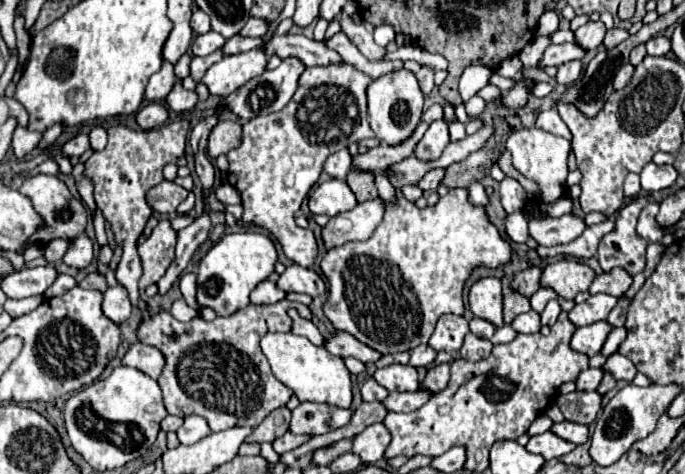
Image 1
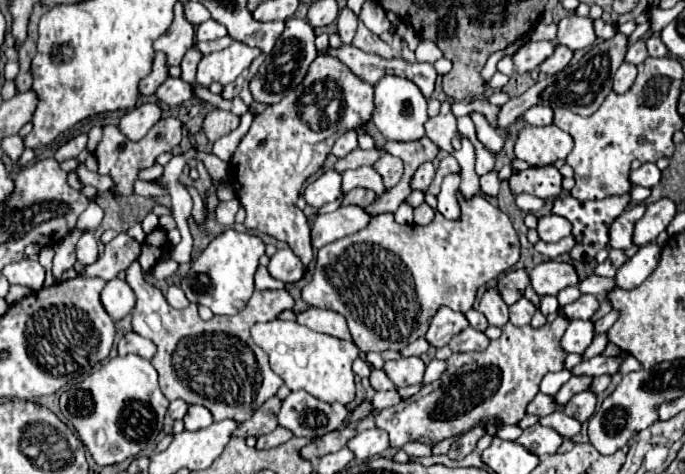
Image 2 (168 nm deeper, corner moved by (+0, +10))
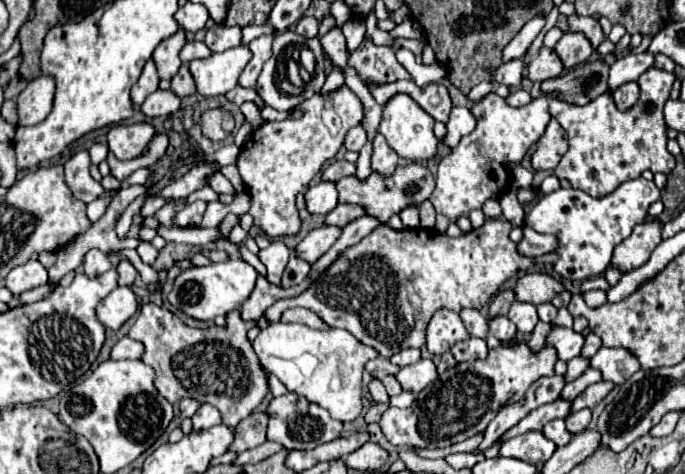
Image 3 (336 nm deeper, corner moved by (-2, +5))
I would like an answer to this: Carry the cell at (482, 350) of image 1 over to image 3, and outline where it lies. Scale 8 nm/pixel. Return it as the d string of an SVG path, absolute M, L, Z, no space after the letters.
M469 337L465 341L459 341L451 349L451 353L455 355L455 359L459 363L463 363L463 361L475 361L475 359L485 359L487 351L489 349L487 349L485 339L479 339L479 337Z

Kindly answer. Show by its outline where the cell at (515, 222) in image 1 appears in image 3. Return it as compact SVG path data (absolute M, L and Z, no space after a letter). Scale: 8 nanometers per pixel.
M645 177L631 179L619 185L611 195L601 199L593 199L583 191L575 189L557 189L545 195L533 211L525 217L525 225L535 229L537 233L553 233L559 239L559 261L555 263L555 271L571 281L583 281L589 277L597 277L605 273L611 263L613 249L631 235L637 223L643 223L647 215L647 207L661 197L661 191L653 181Z

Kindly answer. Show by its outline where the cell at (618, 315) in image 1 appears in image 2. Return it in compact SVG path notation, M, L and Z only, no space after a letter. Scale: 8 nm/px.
M611 310L607 316L603 316L601 320L595 322L595 334L603 334L603 332L607 332L607 330L613 326L615 320L617 320L617 312Z

